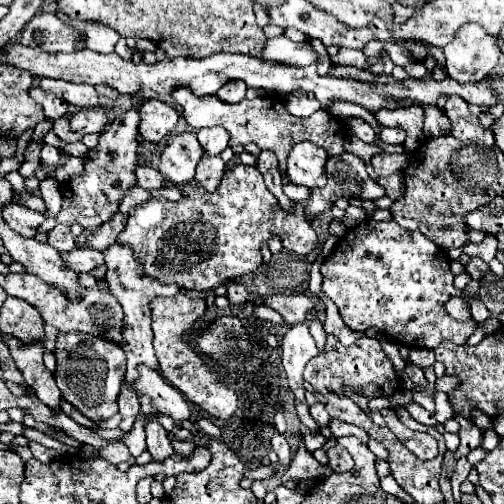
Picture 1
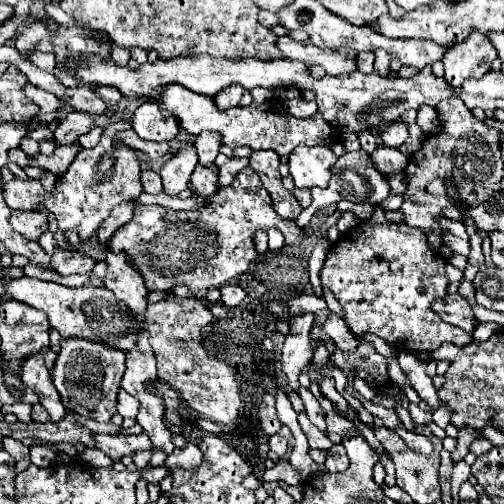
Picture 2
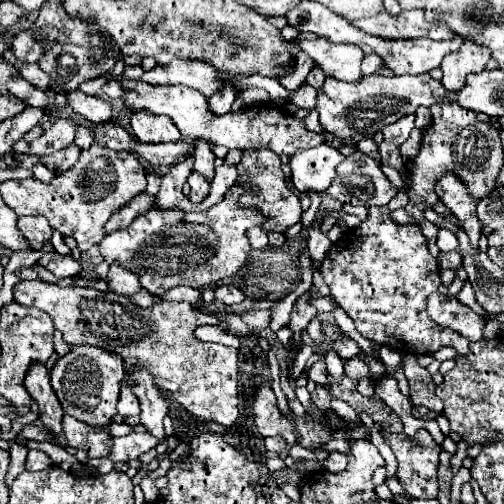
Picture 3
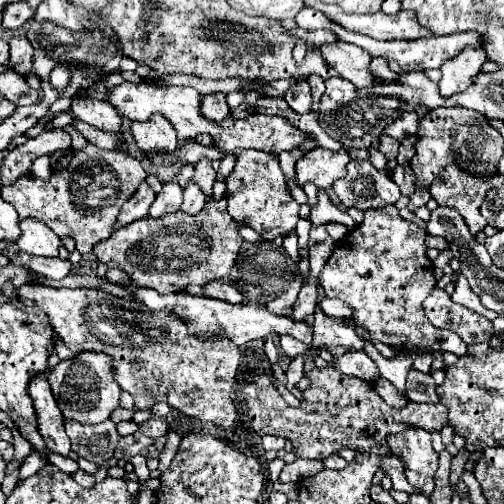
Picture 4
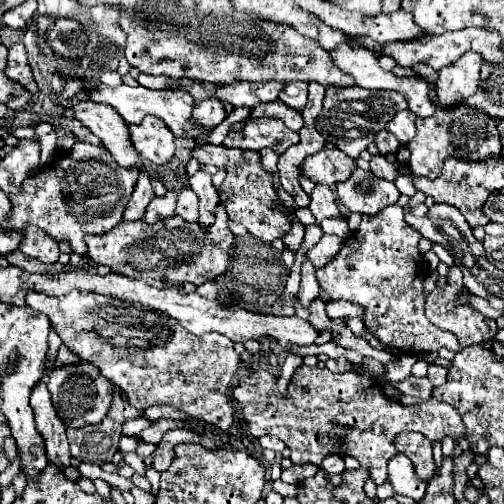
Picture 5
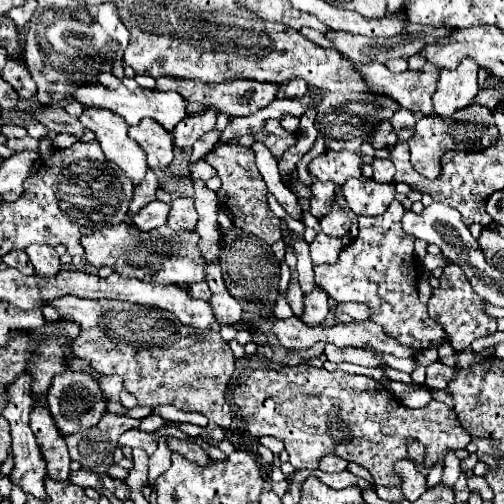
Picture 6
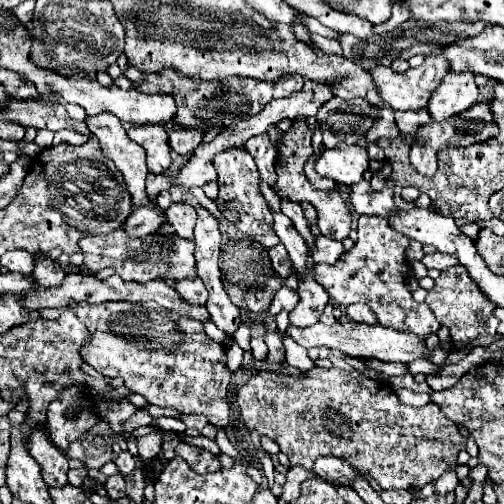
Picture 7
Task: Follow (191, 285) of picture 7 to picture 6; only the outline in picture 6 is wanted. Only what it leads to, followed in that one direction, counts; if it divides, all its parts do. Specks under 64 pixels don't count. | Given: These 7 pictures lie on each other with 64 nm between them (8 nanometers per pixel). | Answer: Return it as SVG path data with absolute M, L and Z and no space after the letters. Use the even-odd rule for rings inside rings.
M206 282L190 284L188 294L190 294L190 296L196 296L196 298L200 298L200 300L210 300L210 296L212 296L212 292L210 292L210 288L208 288L208 284L206 284Z

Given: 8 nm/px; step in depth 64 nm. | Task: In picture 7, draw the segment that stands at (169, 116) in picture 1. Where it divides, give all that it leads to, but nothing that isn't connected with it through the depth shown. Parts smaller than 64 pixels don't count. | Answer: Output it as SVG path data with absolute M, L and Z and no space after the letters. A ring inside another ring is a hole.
M142 124L132 126L128 136L138 142L148 154L148 170L154 174L162 174L170 166L170 146L168 146L168 132L158 124Z

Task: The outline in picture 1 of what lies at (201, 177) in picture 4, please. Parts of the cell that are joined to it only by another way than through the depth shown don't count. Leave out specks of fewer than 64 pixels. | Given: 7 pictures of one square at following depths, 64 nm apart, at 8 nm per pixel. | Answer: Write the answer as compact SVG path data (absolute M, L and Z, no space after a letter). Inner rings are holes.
M210 126L210 128L198 130L198 140L200 140L206 154L216 156L226 150L230 136L228 136L228 132L224 132L222 126Z

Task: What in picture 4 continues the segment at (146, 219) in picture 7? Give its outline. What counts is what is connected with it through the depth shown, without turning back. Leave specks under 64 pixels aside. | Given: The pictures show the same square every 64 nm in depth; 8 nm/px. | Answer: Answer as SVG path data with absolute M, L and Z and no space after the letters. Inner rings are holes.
M180 174L172 182L164 182L162 184L162 192L156 194L156 200L154 200L152 208L150 208L150 216L158 218L162 214L180 210L180 204L182 204L182 188L178 184L178 178L180 178Z

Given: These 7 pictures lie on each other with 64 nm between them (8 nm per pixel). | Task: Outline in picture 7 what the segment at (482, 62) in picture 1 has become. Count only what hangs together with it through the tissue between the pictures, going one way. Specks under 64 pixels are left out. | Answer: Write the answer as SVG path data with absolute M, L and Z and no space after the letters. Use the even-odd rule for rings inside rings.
M468 68L464 72L448 72L434 96L428 102L428 112L434 122L456 116L468 110L478 100L478 86L474 82L474 72Z

